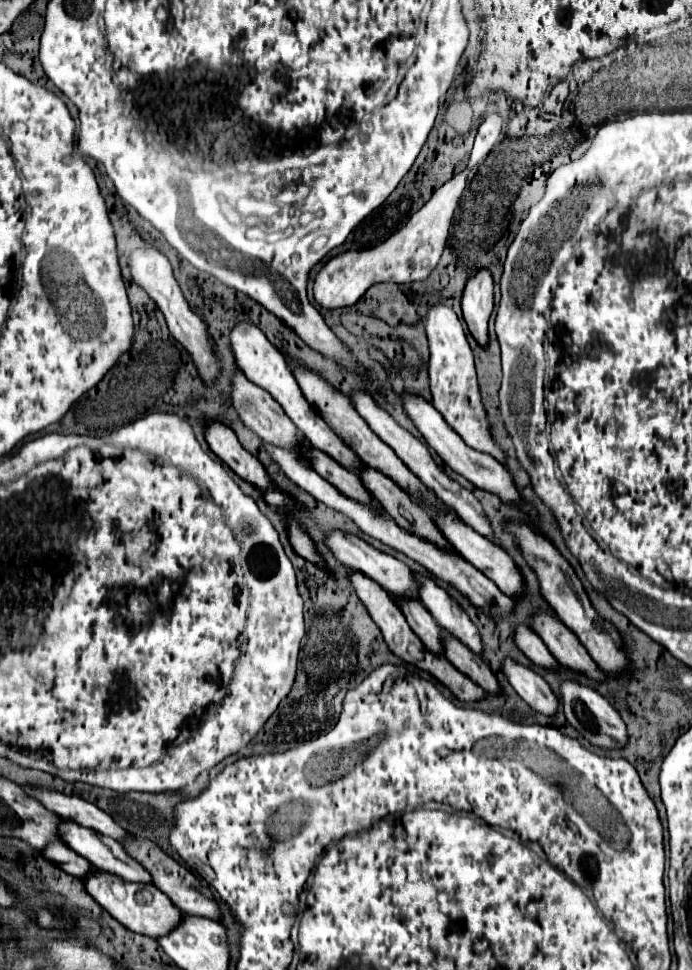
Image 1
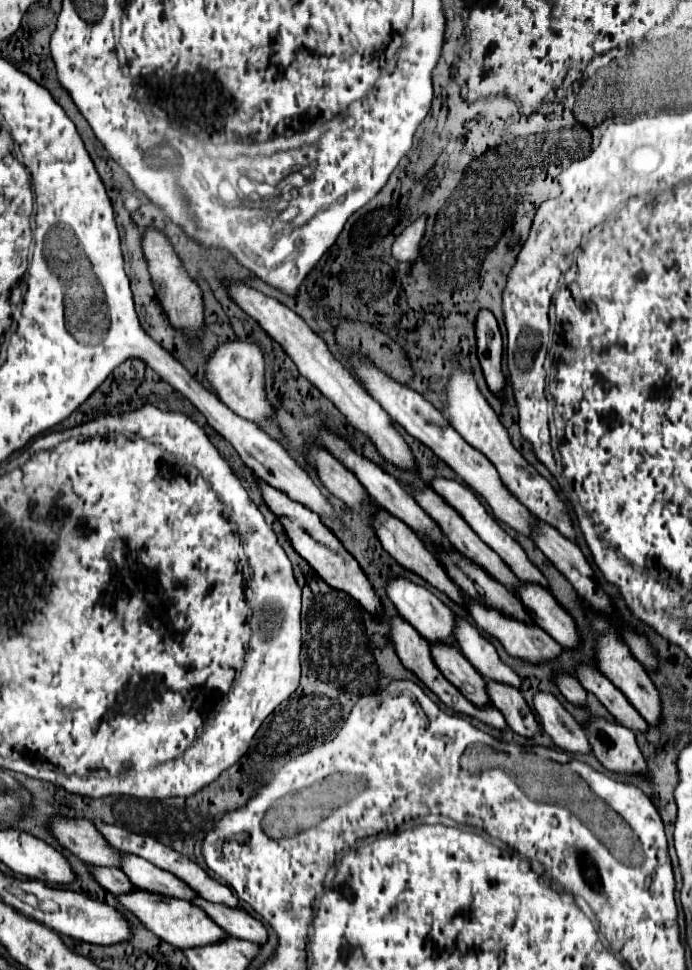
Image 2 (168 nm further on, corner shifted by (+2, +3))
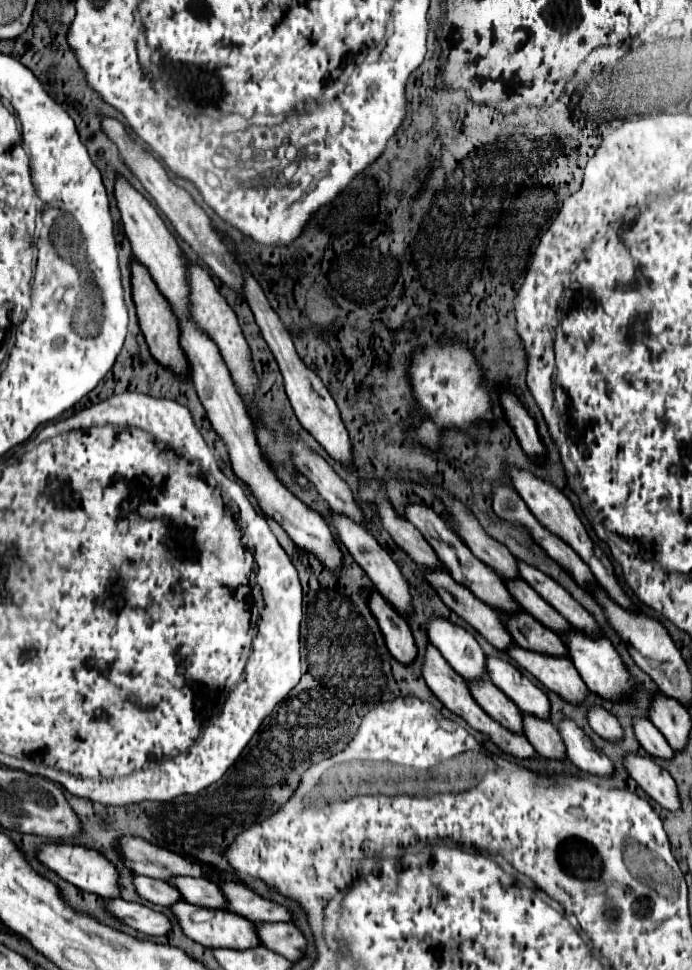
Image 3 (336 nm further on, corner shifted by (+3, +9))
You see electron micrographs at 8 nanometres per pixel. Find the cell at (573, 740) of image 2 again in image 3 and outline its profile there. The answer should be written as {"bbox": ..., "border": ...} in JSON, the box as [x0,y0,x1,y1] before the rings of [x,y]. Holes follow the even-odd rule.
{"bbox":[558,719,614,777],"border":[[[564,719],[558,727],[562,739],[564,739],[564,745],[566,745],[566,751],[568,751],[568,757],[570,761],[582,771],[582,773],[590,773],[590,775],[600,775],[600,777],[614,777],[614,763],[596,751],[594,743],[590,741],[590,737],[576,727],[574,721],[570,719]]]}

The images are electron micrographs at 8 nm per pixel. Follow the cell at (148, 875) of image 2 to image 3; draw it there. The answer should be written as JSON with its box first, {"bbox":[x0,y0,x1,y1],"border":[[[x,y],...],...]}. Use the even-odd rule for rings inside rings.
{"bbox":[170,877,226,911],"border":[[[178,877],[170,881],[176,885],[184,897],[184,901],[200,907],[214,907],[214,909],[224,909],[226,911],[226,899],[222,899],[222,891],[214,887],[208,879],[192,879],[192,877]]]}

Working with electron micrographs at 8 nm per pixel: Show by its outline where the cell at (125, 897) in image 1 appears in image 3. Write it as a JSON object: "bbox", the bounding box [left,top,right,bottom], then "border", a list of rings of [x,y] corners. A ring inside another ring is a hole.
{"bbox":[172,901,260,949],"border":[[[180,901],[176,905],[172,905],[172,913],[176,915],[182,931],[194,939],[196,943],[204,945],[204,947],[236,947],[236,949],[246,949],[246,947],[256,947],[260,945],[260,939],[254,935],[254,923],[248,919],[242,919],[242,915],[234,915],[230,911],[222,911],[222,909],[206,909],[206,907],[198,907],[186,901]]]}

